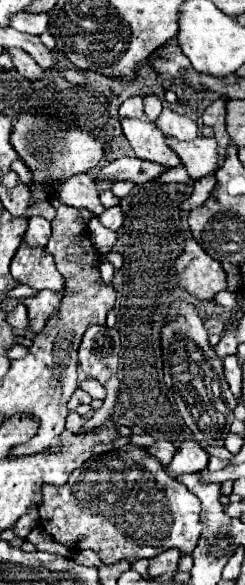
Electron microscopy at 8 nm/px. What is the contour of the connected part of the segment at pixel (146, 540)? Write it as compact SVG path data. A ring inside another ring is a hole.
M126 444L112 452L104 452L100 456L92 456L92 460L84 462L70 474L64 486L44 484L42 504L38 510L40 526L54 538L54 542L60 542L72 550L94 550L104 564L114 564L120 560L134 562L138 558L154 558L156 554L168 548L178 548L182 554L186 554L194 550L202 532L198 520L200 500L184 484L170 478L154 456L148 456L142 448L132 444ZM102 514L116 514L116 524Z

